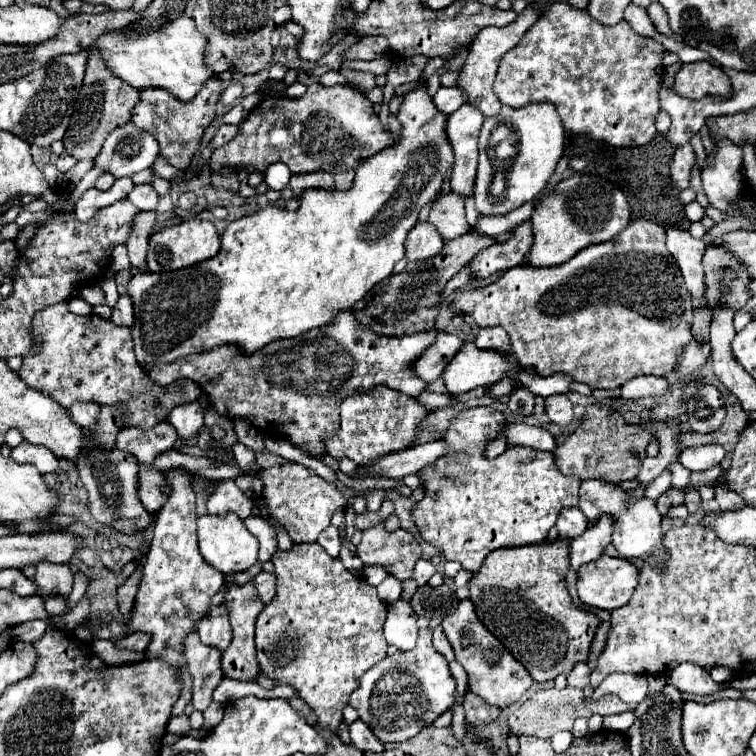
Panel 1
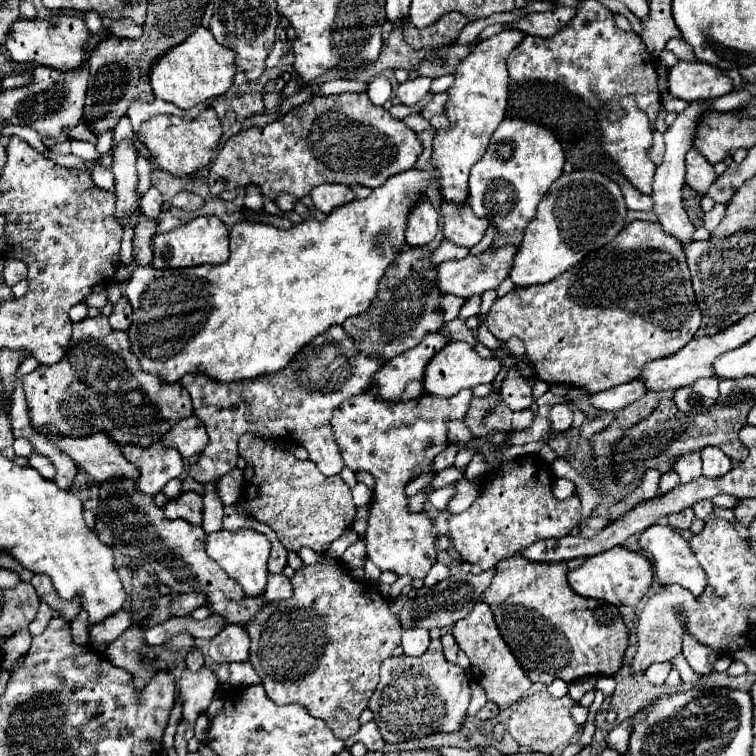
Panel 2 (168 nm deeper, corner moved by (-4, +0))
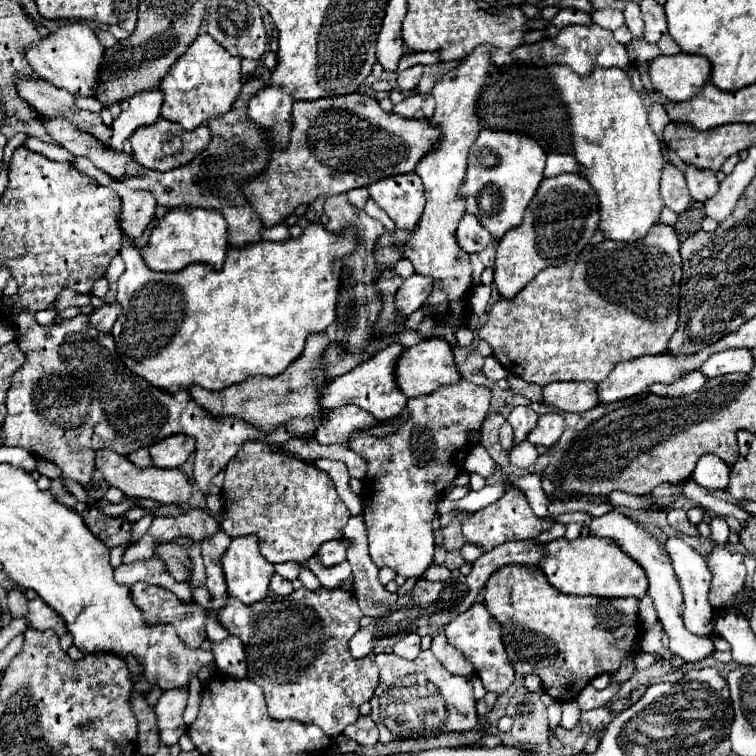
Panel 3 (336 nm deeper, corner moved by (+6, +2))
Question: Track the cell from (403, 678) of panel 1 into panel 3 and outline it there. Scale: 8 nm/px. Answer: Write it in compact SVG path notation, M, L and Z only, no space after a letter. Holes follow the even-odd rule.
M422 650L416 660L404 660L396 654L378 654L374 660L380 666L380 684L370 700L370 716L378 724L380 742L430 738L476 728L478 714L470 678L450 674L432 650Z

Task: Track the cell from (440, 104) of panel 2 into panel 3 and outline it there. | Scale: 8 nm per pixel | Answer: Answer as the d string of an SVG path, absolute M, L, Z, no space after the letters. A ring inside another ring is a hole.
M414 94L414 96L406 98L404 102L396 104L396 106L392 108L392 112L398 114L398 116L404 116L404 118L414 118L414 114L416 114L416 110L422 106L424 98L426 98L426 94Z

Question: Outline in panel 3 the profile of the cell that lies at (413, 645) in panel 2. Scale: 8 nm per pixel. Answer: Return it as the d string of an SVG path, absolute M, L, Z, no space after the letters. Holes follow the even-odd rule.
M416 634L404 636L404 640L400 640L394 646L394 654L402 656L406 660L414 660L420 654L420 636L416 636Z

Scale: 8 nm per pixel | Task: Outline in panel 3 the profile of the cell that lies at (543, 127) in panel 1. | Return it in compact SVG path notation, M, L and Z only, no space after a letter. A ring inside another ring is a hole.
M482 130L468 156L464 182L474 182L474 188L464 194L466 212L484 218L484 228L500 240L510 228L520 226L524 210L544 178L544 164L546 154L536 140L504 130Z

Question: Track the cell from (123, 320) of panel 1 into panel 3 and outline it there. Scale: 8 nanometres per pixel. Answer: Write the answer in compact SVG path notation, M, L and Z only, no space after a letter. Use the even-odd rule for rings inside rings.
M108 302L108 304L104 304L102 308L98 308L90 314L90 324L98 332L110 332L120 312L122 312L122 308L120 308L118 302Z

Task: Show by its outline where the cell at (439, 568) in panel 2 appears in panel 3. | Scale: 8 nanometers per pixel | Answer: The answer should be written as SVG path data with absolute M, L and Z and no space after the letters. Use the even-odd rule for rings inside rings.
M430 566L426 570L426 580L448 580L450 578L450 570L446 566Z

